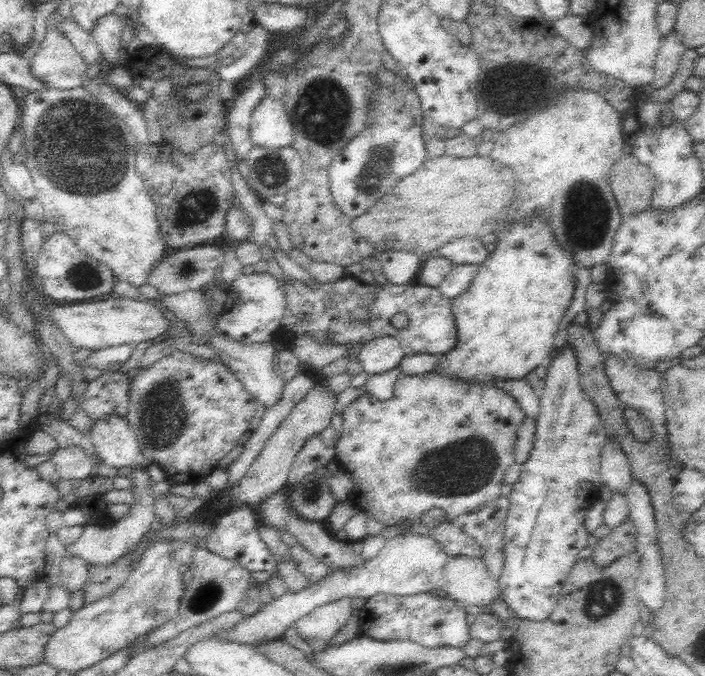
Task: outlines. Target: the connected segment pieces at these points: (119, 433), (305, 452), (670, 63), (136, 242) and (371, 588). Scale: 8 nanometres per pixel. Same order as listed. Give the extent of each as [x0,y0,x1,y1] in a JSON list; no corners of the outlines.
[[90,416,151,468],[286,434,336,490],[649,30,687,88],[19,86,168,287],[218,534,449,644]]

